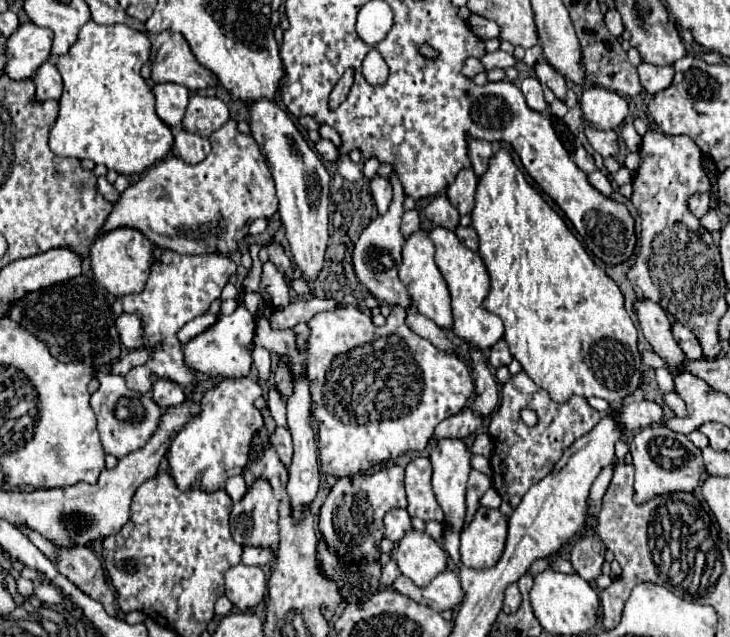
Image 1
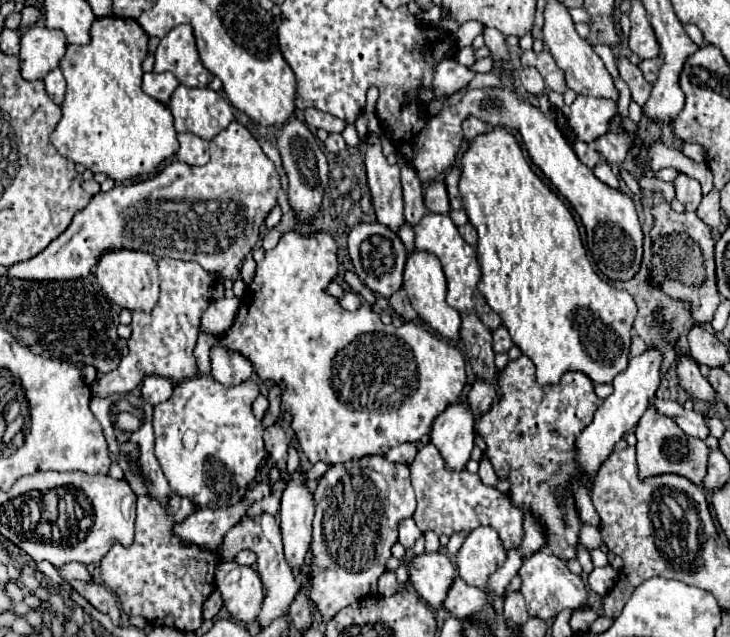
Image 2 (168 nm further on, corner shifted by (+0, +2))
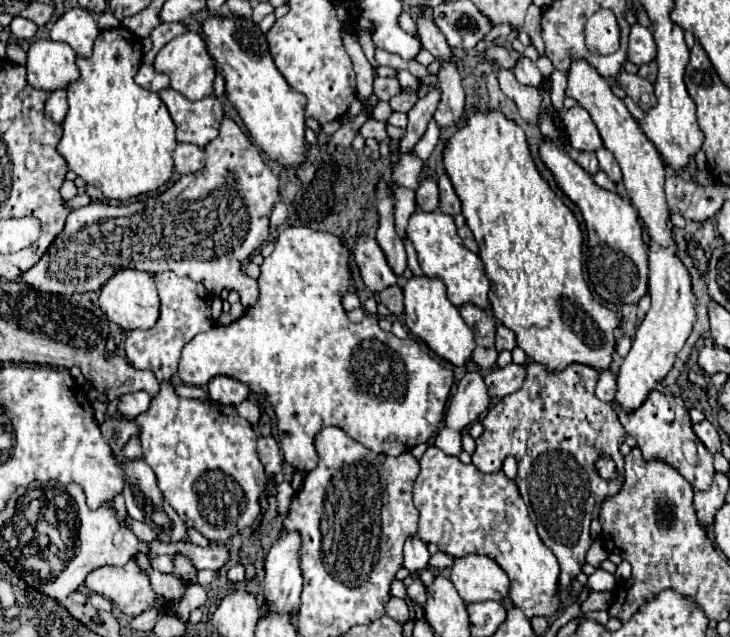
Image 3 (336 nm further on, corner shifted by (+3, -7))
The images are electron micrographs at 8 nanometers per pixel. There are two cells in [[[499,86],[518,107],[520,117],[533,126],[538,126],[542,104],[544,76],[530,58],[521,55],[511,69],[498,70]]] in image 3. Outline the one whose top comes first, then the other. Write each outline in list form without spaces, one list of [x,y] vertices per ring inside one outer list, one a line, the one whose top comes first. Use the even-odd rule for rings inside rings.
[[[521,55],[520,59],[516,61],[515,66],[512,68],[512,73],[514,77],[520,84],[525,84],[525,86],[544,86],[544,76],[540,73],[540,70],[530,58]]]
[[[499,69],[497,77],[502,92],[518,107],[520,117],[528,124],[538,126],[540,114],[543,112],[540,106],[543,100],[542,87],[520,84],[512,69]]]

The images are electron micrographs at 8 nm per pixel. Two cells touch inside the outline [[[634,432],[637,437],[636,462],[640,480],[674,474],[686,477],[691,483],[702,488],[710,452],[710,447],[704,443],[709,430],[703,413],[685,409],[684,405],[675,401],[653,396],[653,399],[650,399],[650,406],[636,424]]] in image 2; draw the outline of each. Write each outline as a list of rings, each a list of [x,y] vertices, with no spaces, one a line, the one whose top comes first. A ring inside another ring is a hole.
[[[653,396],[653,399],[650,399],[650,406],[654,407],[657,413],[671,418],[687,436],[704,440],[709,435],[703,413],[698,413],[695,410],[690,411],[685,409],[684,405],[658,396]]]
[[[648,406],[641,420],[636,424],[634,432],[637,437],[636,462],[640,480],[664,474],[674,474],[686,477],[691,483],[702,488],[710,452],[710,447],[705,445],[704,440],[687,436],[671,418],[657,413],[656,409],[651,406]]]

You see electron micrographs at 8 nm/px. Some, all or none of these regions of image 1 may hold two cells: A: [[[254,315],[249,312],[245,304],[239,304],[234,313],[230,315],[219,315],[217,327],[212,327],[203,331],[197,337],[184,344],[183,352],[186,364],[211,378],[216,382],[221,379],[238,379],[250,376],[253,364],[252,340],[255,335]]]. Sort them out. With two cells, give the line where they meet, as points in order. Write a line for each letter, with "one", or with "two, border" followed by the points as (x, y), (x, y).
A: one

